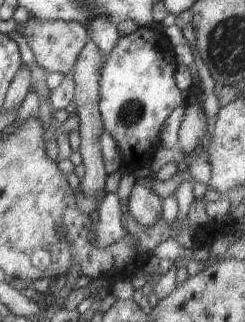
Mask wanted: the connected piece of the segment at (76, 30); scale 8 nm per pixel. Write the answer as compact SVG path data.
M30 18L24 23L20 24L21 30L18 33L25 38L25 42L29 44L29 48L35 55L35 62L39 67L44 69L47 74L51 72L61 72L67 74L72 72L72 68L81 52L87 38L90 34L88 30L79 24L79 22L63 21L63 20L37 20L37 18Z

